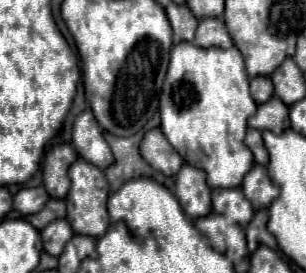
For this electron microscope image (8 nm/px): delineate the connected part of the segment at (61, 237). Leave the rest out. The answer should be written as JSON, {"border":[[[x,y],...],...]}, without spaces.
{"border":[[[55,220],[47,228],[41,230],[41,240],[43,240],[43,250],[51,256],[59,256],[63,252],[63,246],[67,240],[73,236],[71,226],[67,220]]]}

